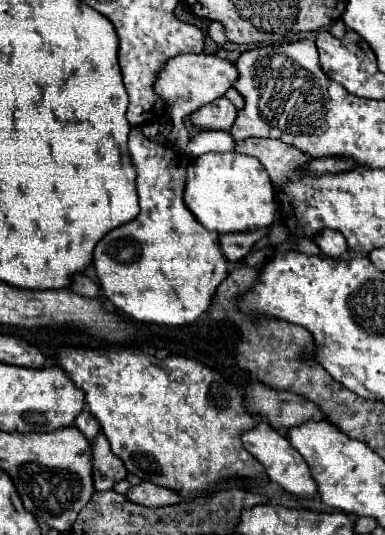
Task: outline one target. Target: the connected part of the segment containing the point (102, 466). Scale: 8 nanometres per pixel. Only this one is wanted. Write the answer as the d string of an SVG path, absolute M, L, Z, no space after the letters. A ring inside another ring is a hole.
M99 434L97 440L93 442L93 478L97 490L111 490L113 484L127 478L127 470L121 458L117 458L111 452L109 442L103 434Z

